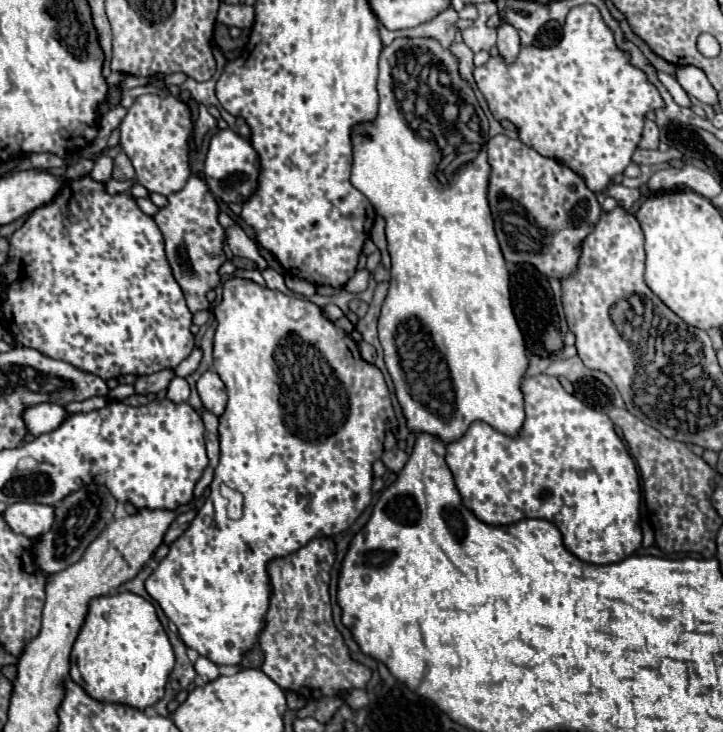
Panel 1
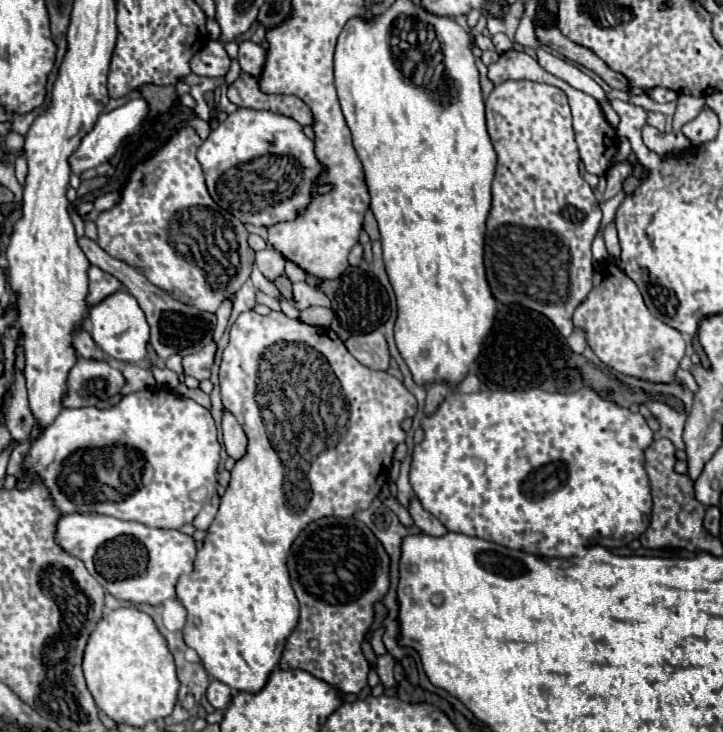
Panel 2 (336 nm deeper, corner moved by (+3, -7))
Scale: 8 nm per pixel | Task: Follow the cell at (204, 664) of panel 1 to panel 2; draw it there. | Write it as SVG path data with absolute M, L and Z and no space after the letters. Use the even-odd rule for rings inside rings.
M211 680L207 688L207 700L215 710L225 710L231 700L231 688L219 680Z

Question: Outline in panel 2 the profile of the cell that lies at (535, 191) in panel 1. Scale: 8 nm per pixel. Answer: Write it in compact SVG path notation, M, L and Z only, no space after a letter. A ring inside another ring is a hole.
M507 80L493 88L487 106L487 132L497 152L493 206L487 218L485 268L493 296L505 304L521 304L545 314L567 338L573 332L573 310L587 298L593 278L591 242L599 232L601 208L595 192L579 174L579 150L571 128L571 110L563 90L529 82Z

